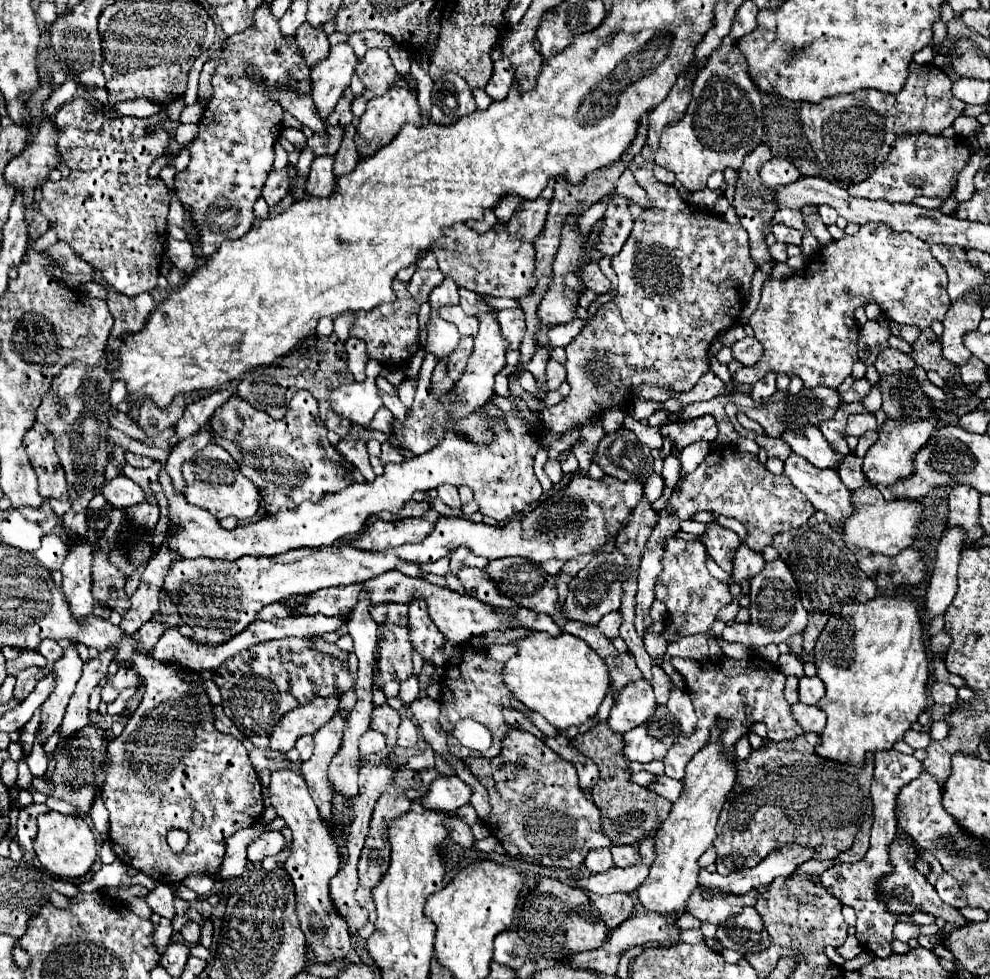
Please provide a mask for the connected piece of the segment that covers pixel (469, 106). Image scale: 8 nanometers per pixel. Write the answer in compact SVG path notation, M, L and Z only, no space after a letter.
M447 72L439 80L435 80L431 102L431 120L441 124L449 124L455 118L477 110L469 84L455 72Z

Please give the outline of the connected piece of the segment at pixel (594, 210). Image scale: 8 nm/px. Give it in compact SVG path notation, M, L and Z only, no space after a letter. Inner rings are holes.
M603 198L589 208L589 210L587 210L587 212L585 212L582 216L580 216L578 220L578 226L583 235L587 235L592 226L599 220L599 217L604 215L606 205L607 200Z

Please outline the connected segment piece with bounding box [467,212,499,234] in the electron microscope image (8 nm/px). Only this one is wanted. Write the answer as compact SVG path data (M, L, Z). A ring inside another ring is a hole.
M489 212L489 214L485 214L485 218L481 220L481 222L467 222L467 226L471 228L471 230L475 230L475 232L479 232L479 234L485 234L485 232L489 232L489 230L493 230L495 226L497 226L497 216L493 214L493 212Z

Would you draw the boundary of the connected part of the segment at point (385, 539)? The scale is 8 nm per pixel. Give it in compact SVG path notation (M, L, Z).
M429 508L419 520L417 518L403 518L393 522L377 520L369 528L361 530L357 534L357 540L349 542L349 546L361 548L361 550L385 550L407 542L421 542L425 536L429 536L429 532L433 530L439 518L441 514Z

